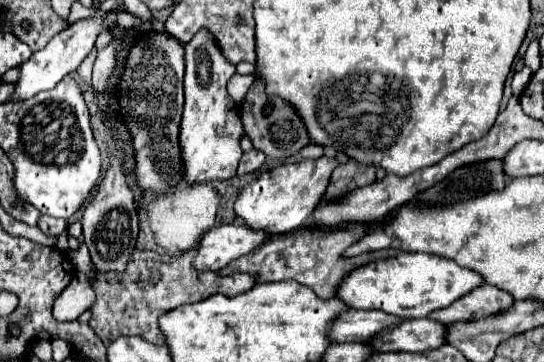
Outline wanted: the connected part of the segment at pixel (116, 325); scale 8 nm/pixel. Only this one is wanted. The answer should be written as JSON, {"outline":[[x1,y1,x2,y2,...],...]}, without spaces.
{"outline":[[133,250,131,260,123,272,101,272,93,268,93,274,89,276,91,286,97,294,97,300,91,306,93,316,89,320,93,332,105,344,111,344,119,336,139,336,147,342,163,344,163,334,157,326,159,314,165,314,183,304,205,300,213,294,225,294,233,298,255,286,255,278,251,278,249,274,231,274,221,278,215,272,197,272,195,268,191,268,193,258,195,250,183,252,177,258,169,254]]}

